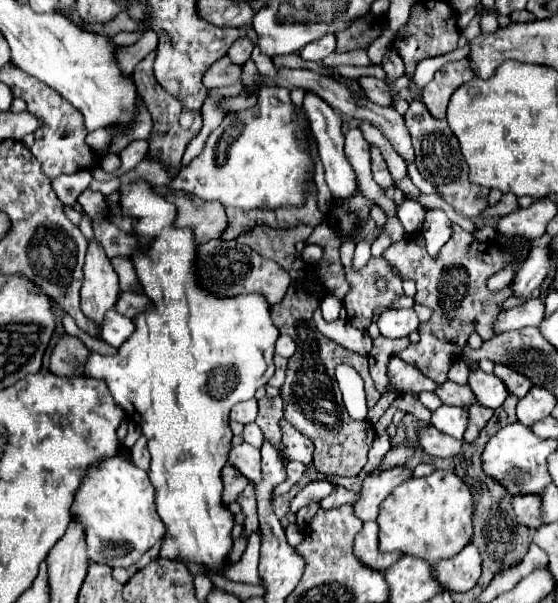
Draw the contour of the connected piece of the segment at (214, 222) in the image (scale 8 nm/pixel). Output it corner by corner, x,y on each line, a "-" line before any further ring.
171,190
165,194
165,200
177,206
175,224
177,228
191,228
195,234
195,244
205,244
221,236
227,216
219,202
207,202
181,190

